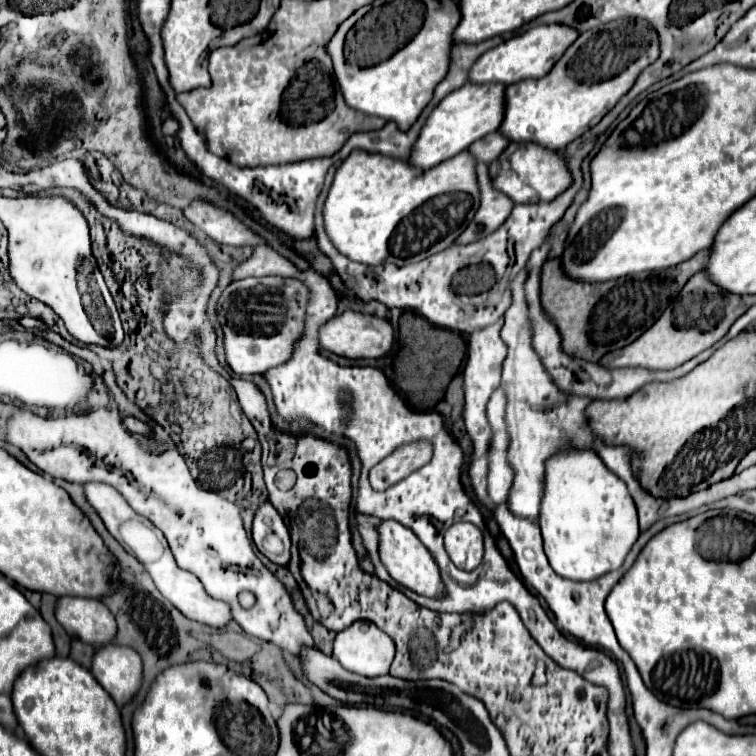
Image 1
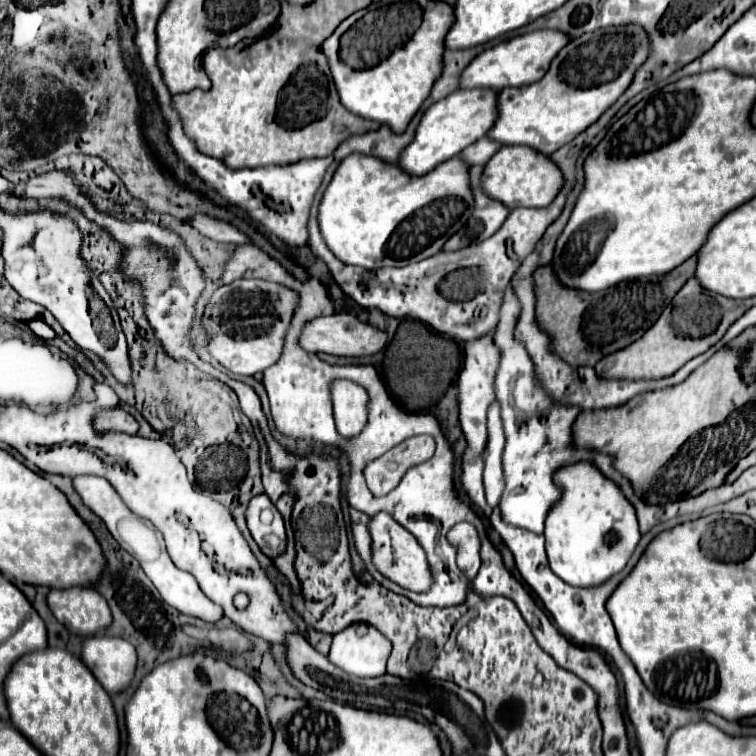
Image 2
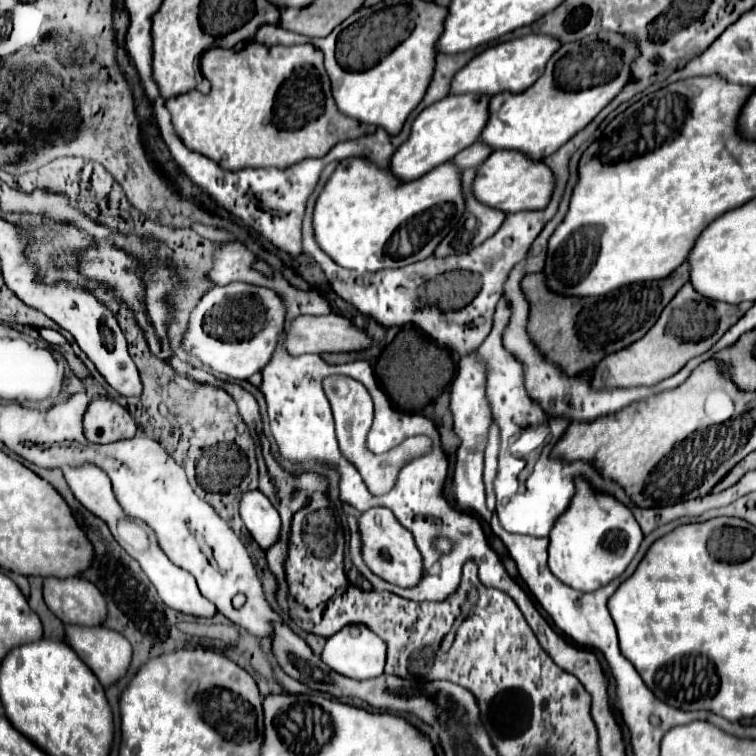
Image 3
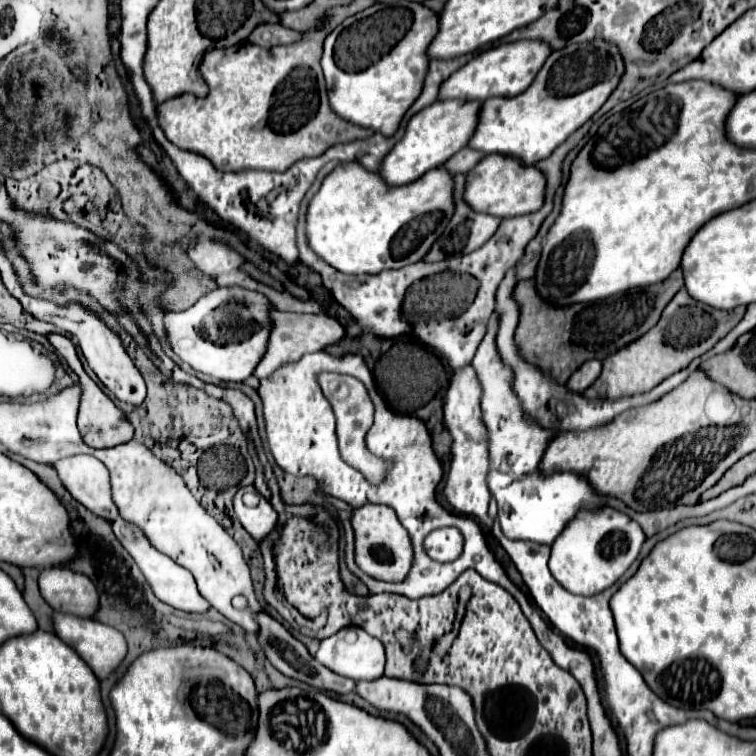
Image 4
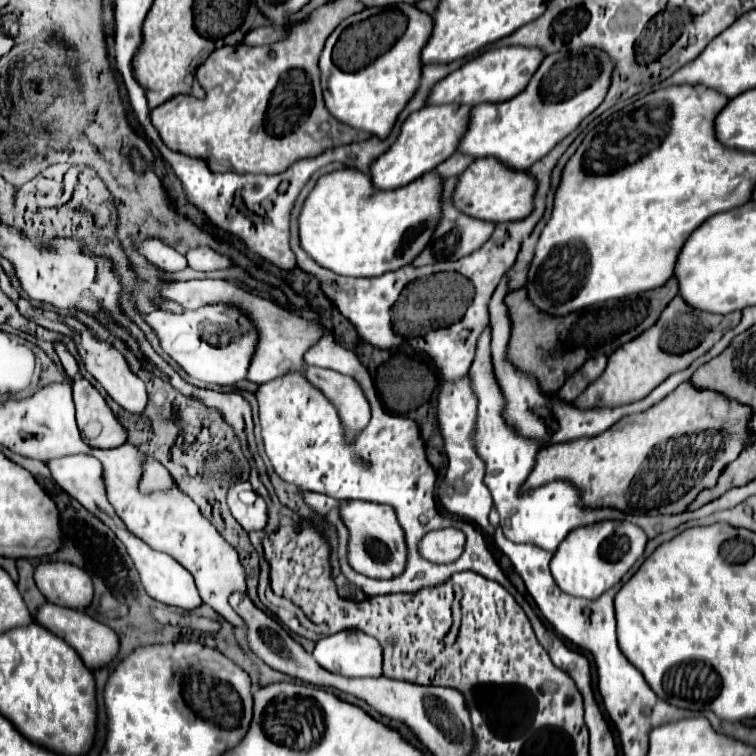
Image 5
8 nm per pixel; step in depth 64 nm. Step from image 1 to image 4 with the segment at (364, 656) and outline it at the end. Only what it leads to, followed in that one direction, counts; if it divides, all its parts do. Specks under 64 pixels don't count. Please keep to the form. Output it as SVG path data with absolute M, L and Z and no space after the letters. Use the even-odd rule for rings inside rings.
M346 626L334 636L322 640L320 650L316 652L316 660L322 662L332 672L352 680L374 680L384 674L384 646L378 638L370 636L360 626Z

